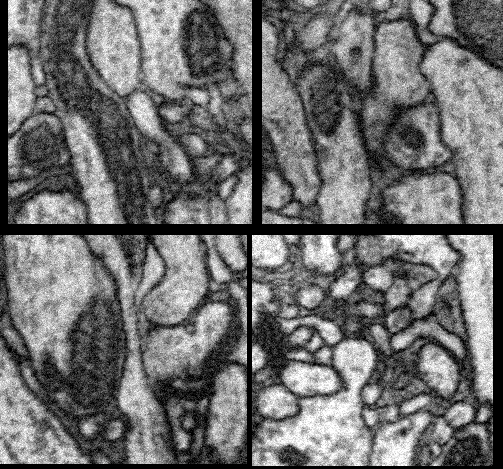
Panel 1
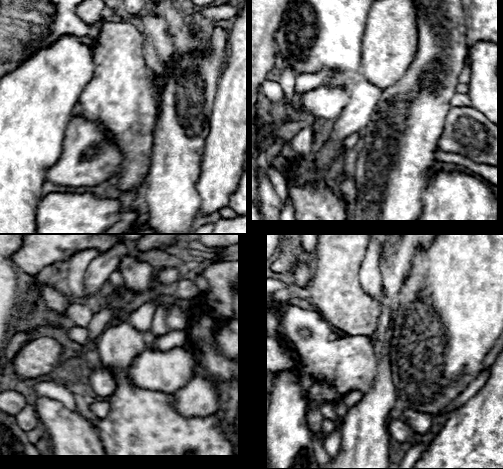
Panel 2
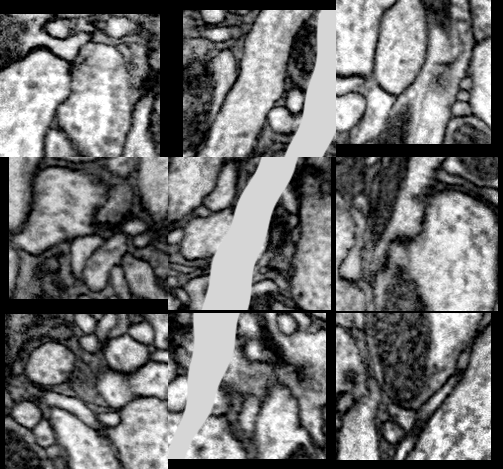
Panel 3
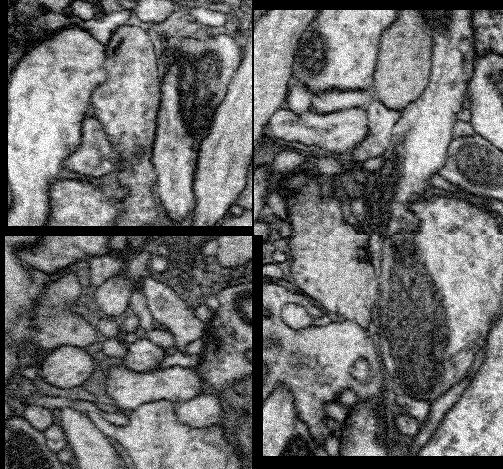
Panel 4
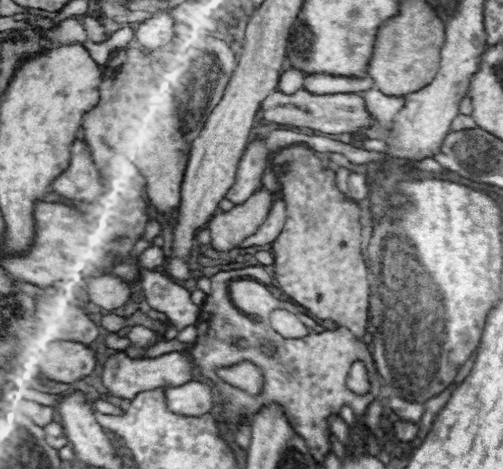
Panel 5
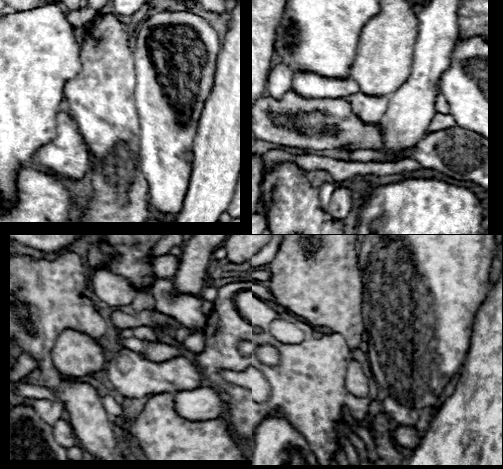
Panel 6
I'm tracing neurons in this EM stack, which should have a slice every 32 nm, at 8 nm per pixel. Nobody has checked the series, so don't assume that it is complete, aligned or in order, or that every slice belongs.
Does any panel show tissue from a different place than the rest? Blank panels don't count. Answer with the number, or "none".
none

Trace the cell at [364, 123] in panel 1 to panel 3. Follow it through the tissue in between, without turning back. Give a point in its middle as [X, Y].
[97, 116]

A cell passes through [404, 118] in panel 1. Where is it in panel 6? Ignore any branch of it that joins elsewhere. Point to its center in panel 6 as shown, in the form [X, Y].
[69, 156]

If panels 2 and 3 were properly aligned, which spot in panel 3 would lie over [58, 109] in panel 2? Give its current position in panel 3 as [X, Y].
[36, 118]

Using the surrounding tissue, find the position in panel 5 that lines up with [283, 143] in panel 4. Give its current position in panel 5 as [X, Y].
[277, 124]

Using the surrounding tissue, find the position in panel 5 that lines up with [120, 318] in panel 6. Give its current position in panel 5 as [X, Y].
[114, 321]

